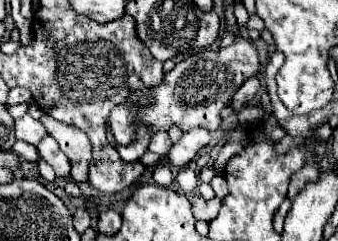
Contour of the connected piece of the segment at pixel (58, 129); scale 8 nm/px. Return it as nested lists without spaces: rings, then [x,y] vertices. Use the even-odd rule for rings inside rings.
[[[48,114],[42,116],[42,124],[46,126],[48,134],[60,144],[60,150],[68,156],[72,164],[72,180],[74,182],[86,182],[88,180],[88,166],[92,160],[92,150],[90,150],[90,140],[88,136],[68,124],[62,124]]]

